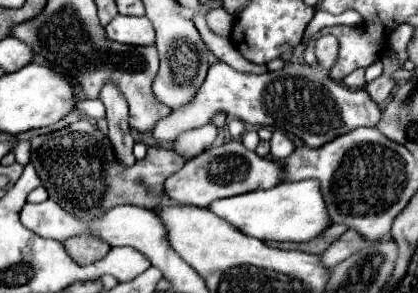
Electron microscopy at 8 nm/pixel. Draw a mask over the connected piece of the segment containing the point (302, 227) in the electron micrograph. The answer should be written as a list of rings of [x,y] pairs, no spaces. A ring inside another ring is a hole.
[[[317,180],[281,182],[269,190],[253,190],[233,198],[223,198],[213,202],[209,210],[231,226],[237,226],[243,234],[263,242],[307,242],[331,226]]]

